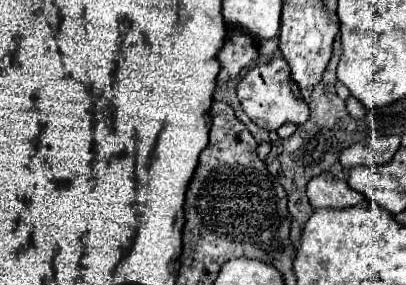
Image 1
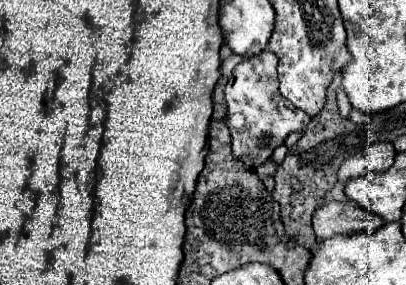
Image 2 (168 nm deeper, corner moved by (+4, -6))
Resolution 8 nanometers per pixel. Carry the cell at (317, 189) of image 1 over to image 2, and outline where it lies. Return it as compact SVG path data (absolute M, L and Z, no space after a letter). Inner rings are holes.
M328 202L316 208L312 214L312 226L316 232L316 240L326 240L336 234L352 234L352 232L374 232L382 226L382 218L370 214L358 204L346 202Z

